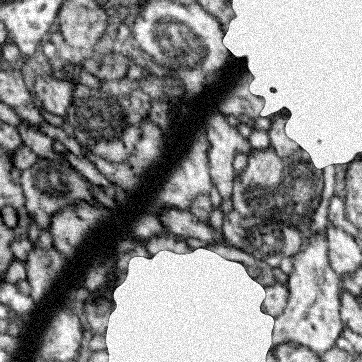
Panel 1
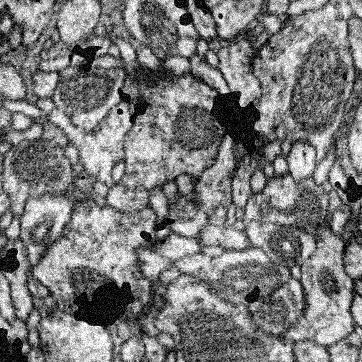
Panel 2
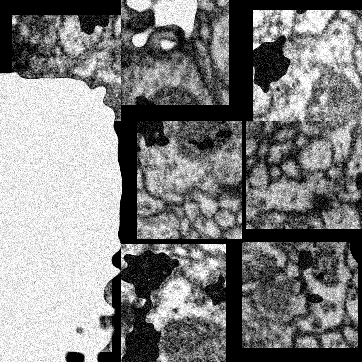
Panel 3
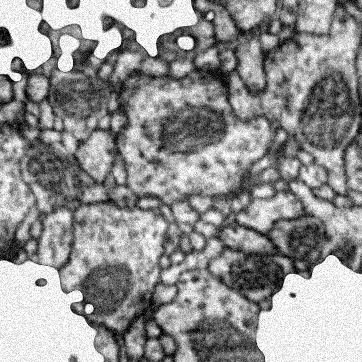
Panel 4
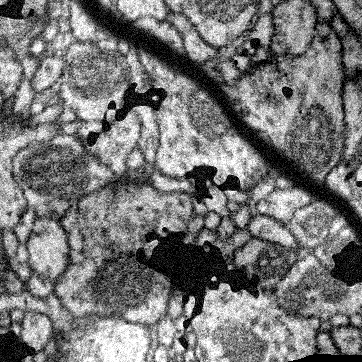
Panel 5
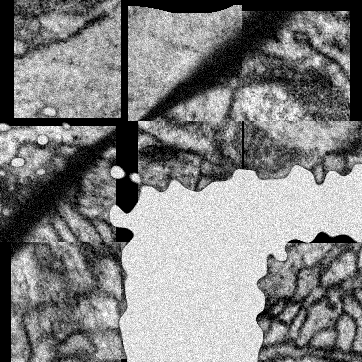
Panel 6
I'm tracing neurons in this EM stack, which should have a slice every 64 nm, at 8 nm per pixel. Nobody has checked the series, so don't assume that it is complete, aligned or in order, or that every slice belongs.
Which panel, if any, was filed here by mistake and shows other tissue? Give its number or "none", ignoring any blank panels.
6

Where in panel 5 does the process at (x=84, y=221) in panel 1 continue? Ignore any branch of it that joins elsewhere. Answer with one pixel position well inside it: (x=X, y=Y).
(x=47, y=248)

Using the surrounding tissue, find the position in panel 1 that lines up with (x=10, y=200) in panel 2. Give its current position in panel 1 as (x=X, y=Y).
(x=35, y=217)

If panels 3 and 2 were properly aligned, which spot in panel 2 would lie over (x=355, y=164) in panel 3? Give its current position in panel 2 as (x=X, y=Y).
(x=334, y=175)

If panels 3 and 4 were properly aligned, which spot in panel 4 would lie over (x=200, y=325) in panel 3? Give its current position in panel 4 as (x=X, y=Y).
(x=214, y=316)

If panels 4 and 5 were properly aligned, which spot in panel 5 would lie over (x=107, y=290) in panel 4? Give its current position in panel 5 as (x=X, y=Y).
(x=123, y=280)

